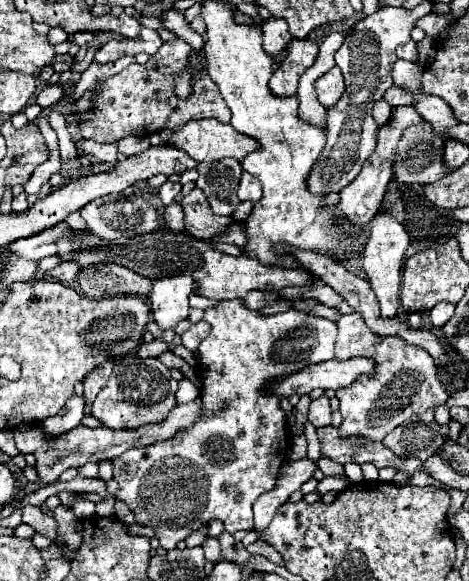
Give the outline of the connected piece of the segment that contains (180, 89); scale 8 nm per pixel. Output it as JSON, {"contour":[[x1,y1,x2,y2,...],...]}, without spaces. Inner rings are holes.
{"contour":[[181,73,179,79,175,79,175,93,179,97,183,97,183,99,191,93,191,77,189,77,189,73]]}

